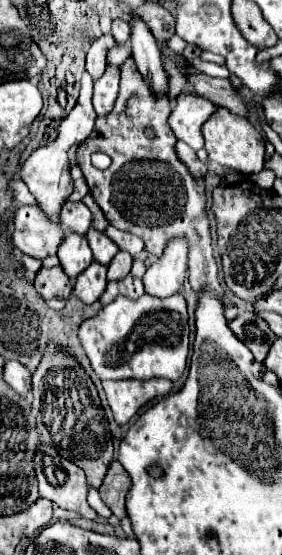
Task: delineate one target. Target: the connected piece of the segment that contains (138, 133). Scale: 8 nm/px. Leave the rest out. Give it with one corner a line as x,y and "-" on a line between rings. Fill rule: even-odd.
126,58
126,62
120,66
120,94
114,110
108,116
96,118
96,130
78,146
76,160
84,172
90,194
112,226
140,236
146,250
156,258
164,254
166,242
172,242
172,238
184,238
188,242
188,256
194,256
188,258
188,278
192,290
198,292
200,288
208,286
222,300
226,300
226,294
218,282
218,270
210,246
210,222
204,212
204,180
192,178
186,166
178,160
174,152
176,136
168,126
172,100
186,86
186,78
178,74
173,58
164,58
163,66
169,79
168,94
164,98
156,98
136,70
134,58
-
146,128
152,128
156,136
148,138
-
92,152
106,152
112,158
110,168
104,172
96,170
90,162

